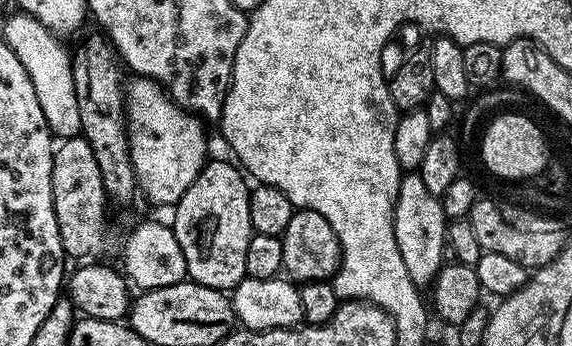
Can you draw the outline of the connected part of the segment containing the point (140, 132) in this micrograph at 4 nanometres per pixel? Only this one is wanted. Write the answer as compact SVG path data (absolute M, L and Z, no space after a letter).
M133 77L124 84L125 88L125 131L129 135L129 152L131 153L131 165L135 169L137 178L137 190L143 196L146 195L157 207L172 208L187 193L191 187L191 181L199 177L199 173L205 168L209 155L209 135L205 132L206 124L200 115L178 107L174 99L165 94L162 84L153 79Z

